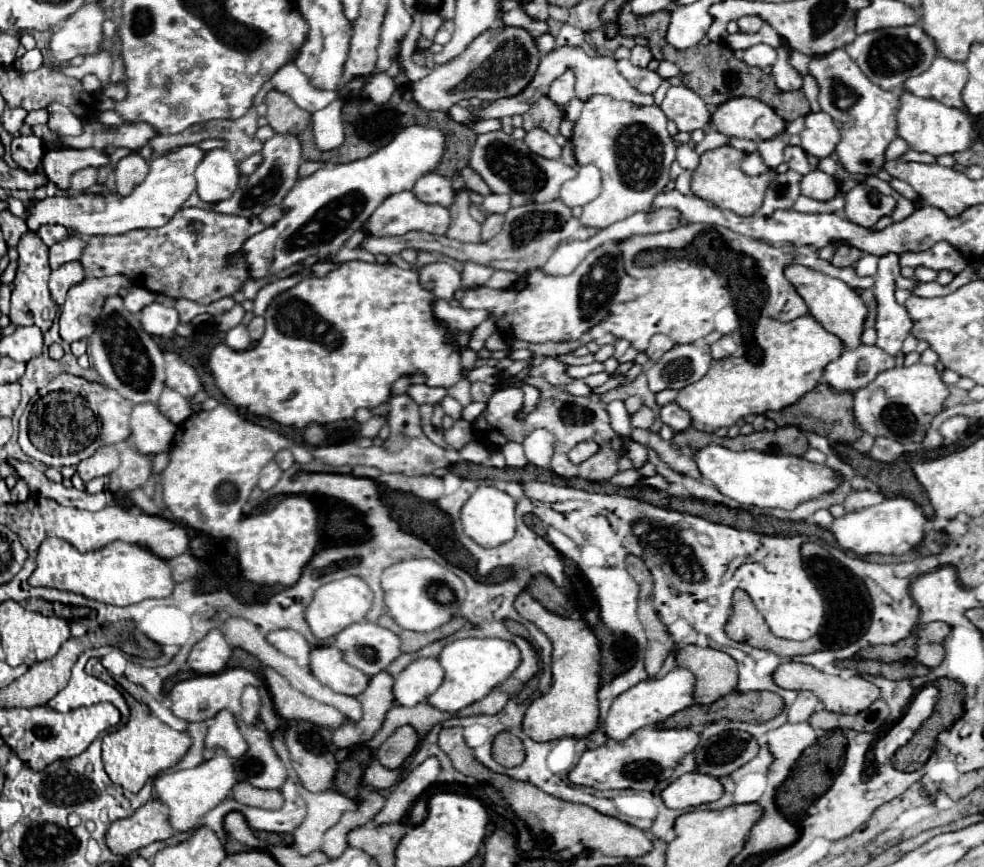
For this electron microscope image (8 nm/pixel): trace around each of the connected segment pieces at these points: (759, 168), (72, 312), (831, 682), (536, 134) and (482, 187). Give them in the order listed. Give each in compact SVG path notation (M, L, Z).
M753 152L753 154L745 154L745 158L743 158L743 162L741 162L741 170L743 170L745 174L749 174L749 176L757 176L757 174L765 174L765 172L775 170L775 168L767 166L767 164L763 162L763 158L761 158L759 152Z
M125 276L85 278L85 282L73 286L59 316L61 338L69 344L89 338L89 334L93 334L95 330L95 320L101 314L103 300L127 286L131 286L131 280Z
M785 662L781 664L775 672L773 672L773 680L777 686L787 688L787 690L811 690L825 706L825 710L835 712L835 714L859 714L863 710L867 710L877 698L879 698L879 688L871 682L867 682L861 676L851 676L847 680L839 678L839 676L831 676L825 674L813 666L807 664L799 664L799 662Z
M533 128L525 134L525 144L539 156L557 160L561 156L561 146L555 142L555 138L541 128Z
M465 166L465 168L461 170L461 174L463 174L463 178L465 178L465 182L467 182L467 188L469 188L469 190L473 190L473 192L477 192L477 194L483 194L483 196L491 194L489 186L483 182L483 178L481 178L475 170L471 170L469 166Z

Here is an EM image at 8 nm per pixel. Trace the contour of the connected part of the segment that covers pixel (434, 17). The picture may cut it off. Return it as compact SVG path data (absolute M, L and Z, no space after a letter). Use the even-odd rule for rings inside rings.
M425 12L425 14L421 14L421 34L423 36L427 36L427 38L433 40L441 24L443 24L443 20L441 20L441 16L437 12Z

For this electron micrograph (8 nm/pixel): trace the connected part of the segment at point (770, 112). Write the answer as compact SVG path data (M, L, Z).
M733 98L717 106L711 122L727 136L755 142L777 138L787 126L787 122L771 106L755 98Z

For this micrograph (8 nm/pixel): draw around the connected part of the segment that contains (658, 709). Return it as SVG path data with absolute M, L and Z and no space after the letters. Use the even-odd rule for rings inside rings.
M677 668L677 670L671 670L667 676L663 676L659 680L649 678L649 680L639 682L633 688L629 688L621 696L617 696L615 702L609 708L609 714L607 714L607 720L605 720L607 738L625 740L635 730L643 728L643 726L649 726L649 724L663 722L665 718L673 716L675 712L679 712L679 710L683 710L687 706L693 706L695 704L693 686L695 686L693 674L689 670L685 670L685 668Z

